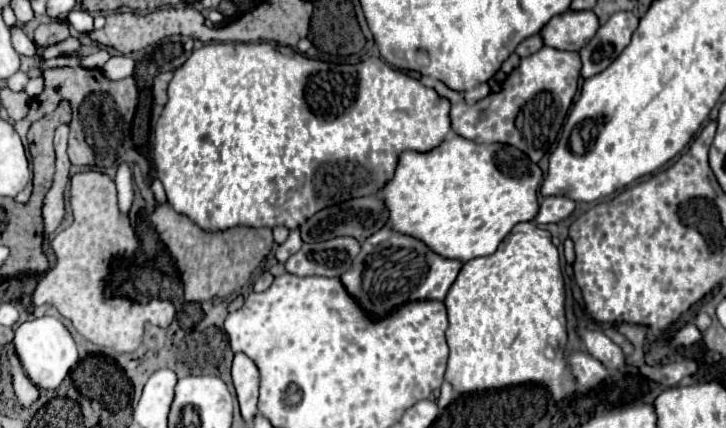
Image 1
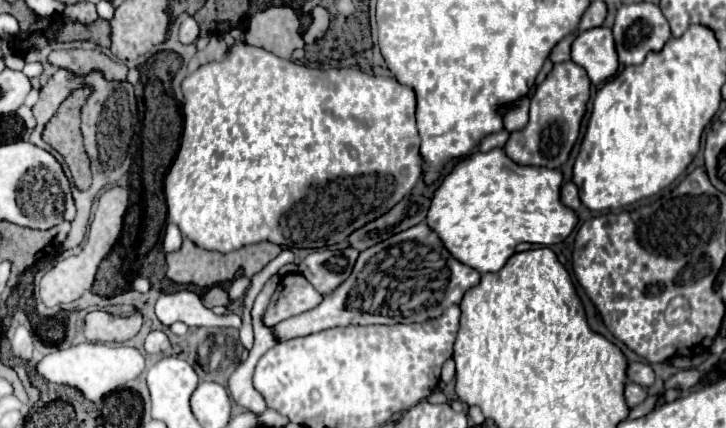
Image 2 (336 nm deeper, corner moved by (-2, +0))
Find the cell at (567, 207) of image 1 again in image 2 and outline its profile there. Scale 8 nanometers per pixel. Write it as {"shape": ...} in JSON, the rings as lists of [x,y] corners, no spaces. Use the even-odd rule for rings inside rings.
{"shape":[[[566,182],[562,186],[562,202],[572,208],[572,210],[578,210],[580,208],[580,198],[578,198],[578,188],[574,182]]]}

